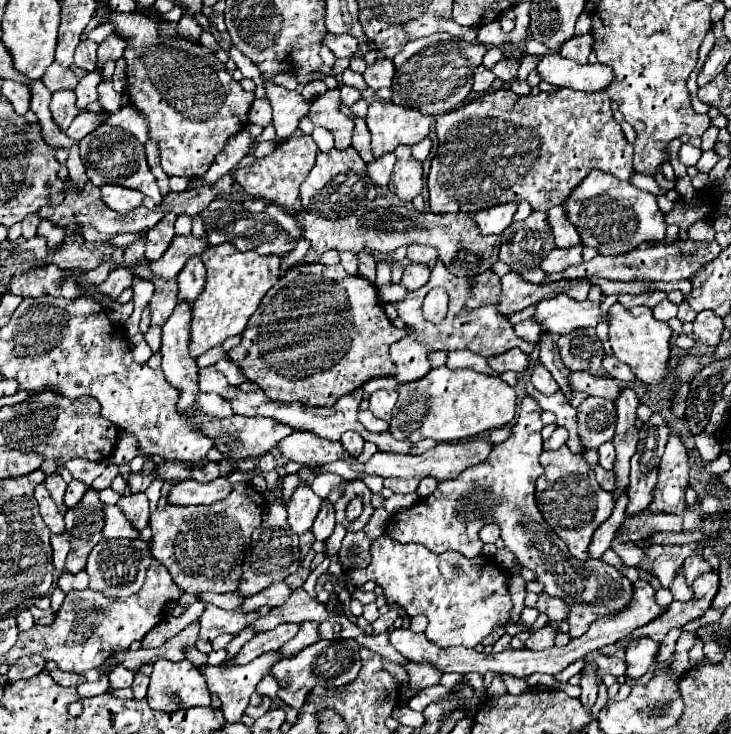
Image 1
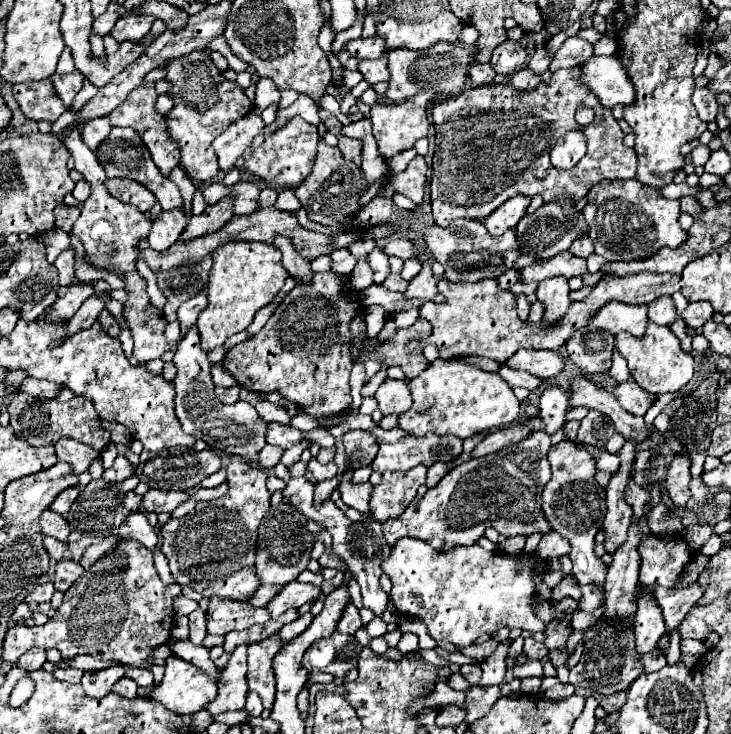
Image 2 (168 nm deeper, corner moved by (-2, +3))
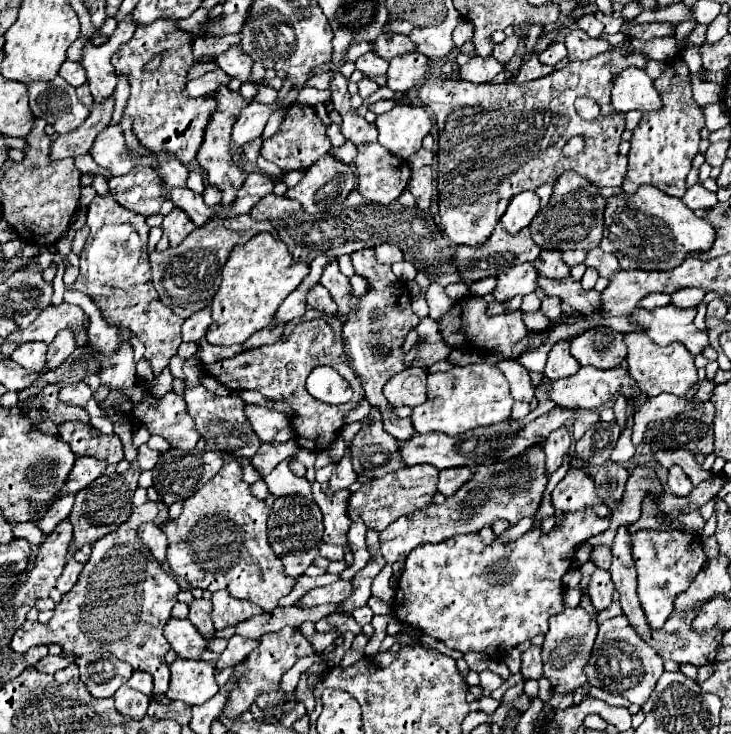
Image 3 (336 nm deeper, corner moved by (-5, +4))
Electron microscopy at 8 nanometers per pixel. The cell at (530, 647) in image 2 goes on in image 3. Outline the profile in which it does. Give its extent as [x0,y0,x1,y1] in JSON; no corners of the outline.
[521,647,543,681]

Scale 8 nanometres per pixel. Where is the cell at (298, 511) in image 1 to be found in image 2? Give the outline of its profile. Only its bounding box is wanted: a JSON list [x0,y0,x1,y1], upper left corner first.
[314,478,338,506]

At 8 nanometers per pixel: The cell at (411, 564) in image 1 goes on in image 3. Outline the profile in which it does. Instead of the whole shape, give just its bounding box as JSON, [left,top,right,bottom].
[393,499,619,661]

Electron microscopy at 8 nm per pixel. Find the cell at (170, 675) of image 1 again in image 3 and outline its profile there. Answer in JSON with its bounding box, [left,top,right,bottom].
[167,657,219,707]

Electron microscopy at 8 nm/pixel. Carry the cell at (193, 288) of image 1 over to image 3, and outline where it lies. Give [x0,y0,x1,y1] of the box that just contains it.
[183,307,213,341]

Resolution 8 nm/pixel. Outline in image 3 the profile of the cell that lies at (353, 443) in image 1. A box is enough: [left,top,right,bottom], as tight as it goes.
[351,407,407,477]

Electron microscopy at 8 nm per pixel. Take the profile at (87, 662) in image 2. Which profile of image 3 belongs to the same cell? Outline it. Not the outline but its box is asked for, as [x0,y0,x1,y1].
[35,655,69,673]

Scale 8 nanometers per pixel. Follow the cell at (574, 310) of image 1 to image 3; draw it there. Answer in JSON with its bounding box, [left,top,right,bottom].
[633,305,709,355]

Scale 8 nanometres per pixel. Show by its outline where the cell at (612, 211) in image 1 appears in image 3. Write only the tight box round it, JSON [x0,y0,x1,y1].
[601,185,715,271]

